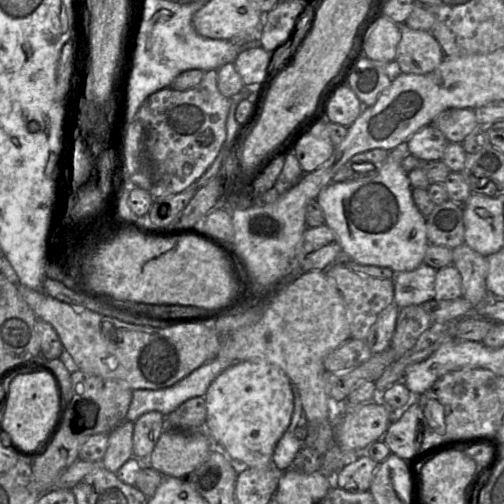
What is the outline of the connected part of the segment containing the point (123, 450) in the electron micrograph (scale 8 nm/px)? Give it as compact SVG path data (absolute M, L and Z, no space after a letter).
M124 421L108 434L108 445L102 460L106 470L115 473L134 457L133 430L134 422Z

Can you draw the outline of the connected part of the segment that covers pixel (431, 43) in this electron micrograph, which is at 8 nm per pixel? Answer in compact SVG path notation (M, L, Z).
M400 24L401 40L396 50L396 62L406 74L427 74L434 71L445 55L430 31L414 30Z

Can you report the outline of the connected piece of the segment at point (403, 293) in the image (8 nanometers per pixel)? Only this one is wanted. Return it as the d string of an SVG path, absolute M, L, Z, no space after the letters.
M422 263L416 269L395 272L394 303L400 308L410 305L421 305L435 299L435 280L438 270Z

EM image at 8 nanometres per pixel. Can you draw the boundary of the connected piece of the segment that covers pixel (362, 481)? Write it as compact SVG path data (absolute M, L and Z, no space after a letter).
M365 452L361 453L356 460L344 466L334 476L334 486L352 492L369 491L378 467L378 462L365 454Z

